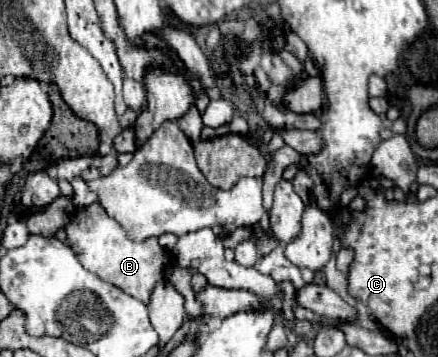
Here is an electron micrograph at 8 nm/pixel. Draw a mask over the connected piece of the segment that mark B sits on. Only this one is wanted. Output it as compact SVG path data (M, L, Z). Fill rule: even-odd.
M98 202L80 208L64 230L68 234L68 246L88 272L94 272L104 282L122 288L126 294L142 300L144 304L148 304L154 286L164 280L164 268L172 262L170 252L158 244L158 238L132 242L124 228L110 218Z

